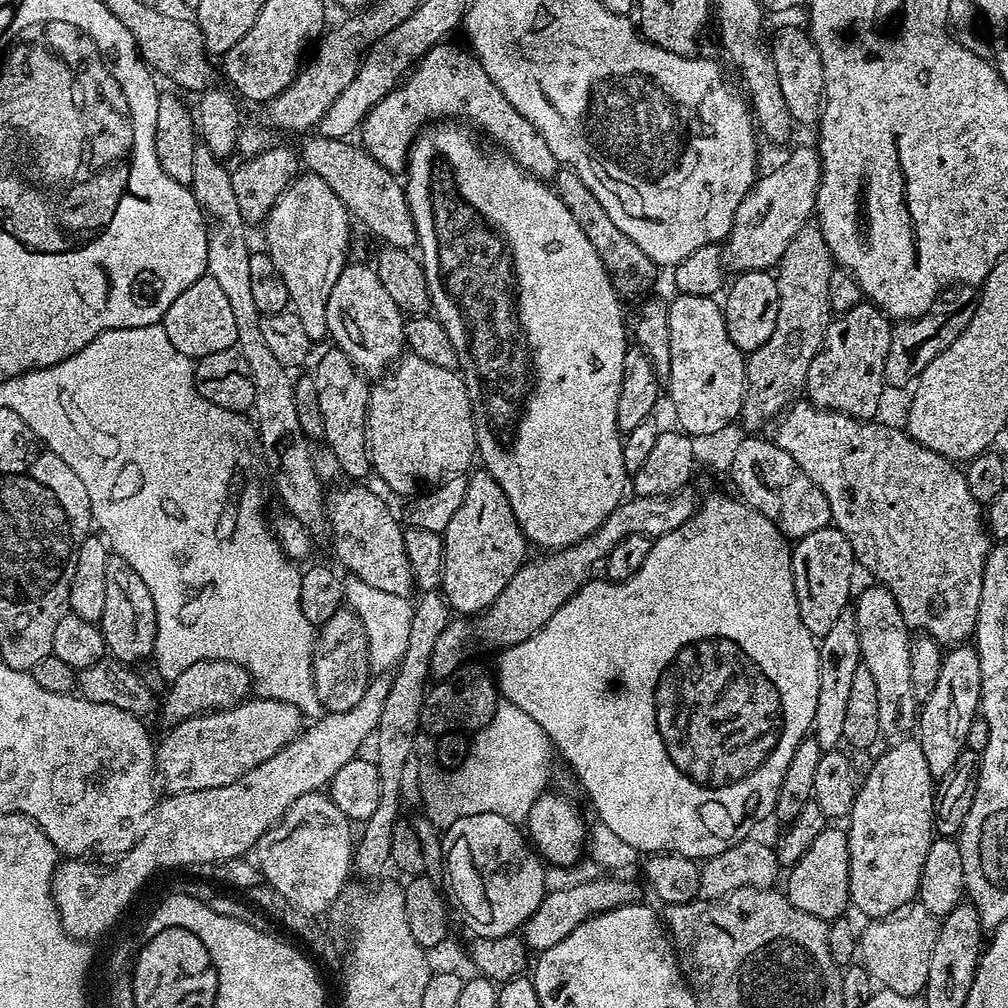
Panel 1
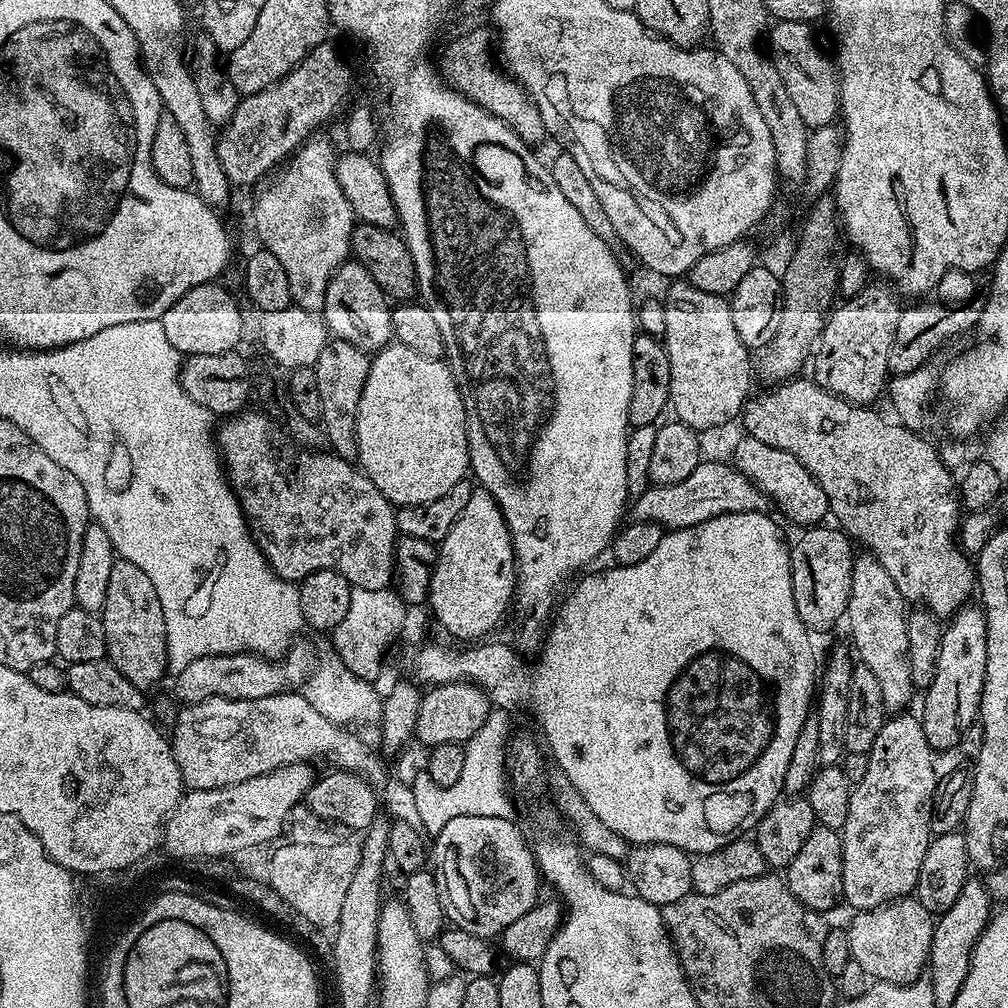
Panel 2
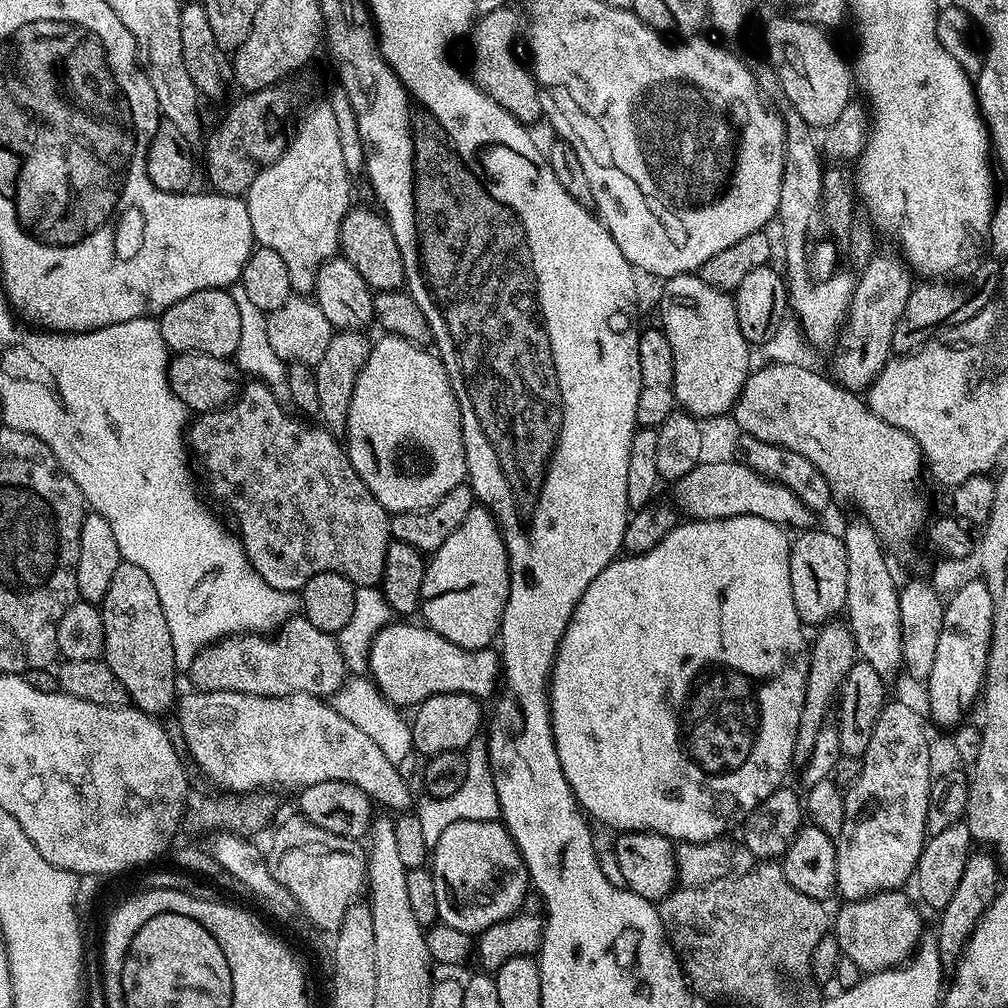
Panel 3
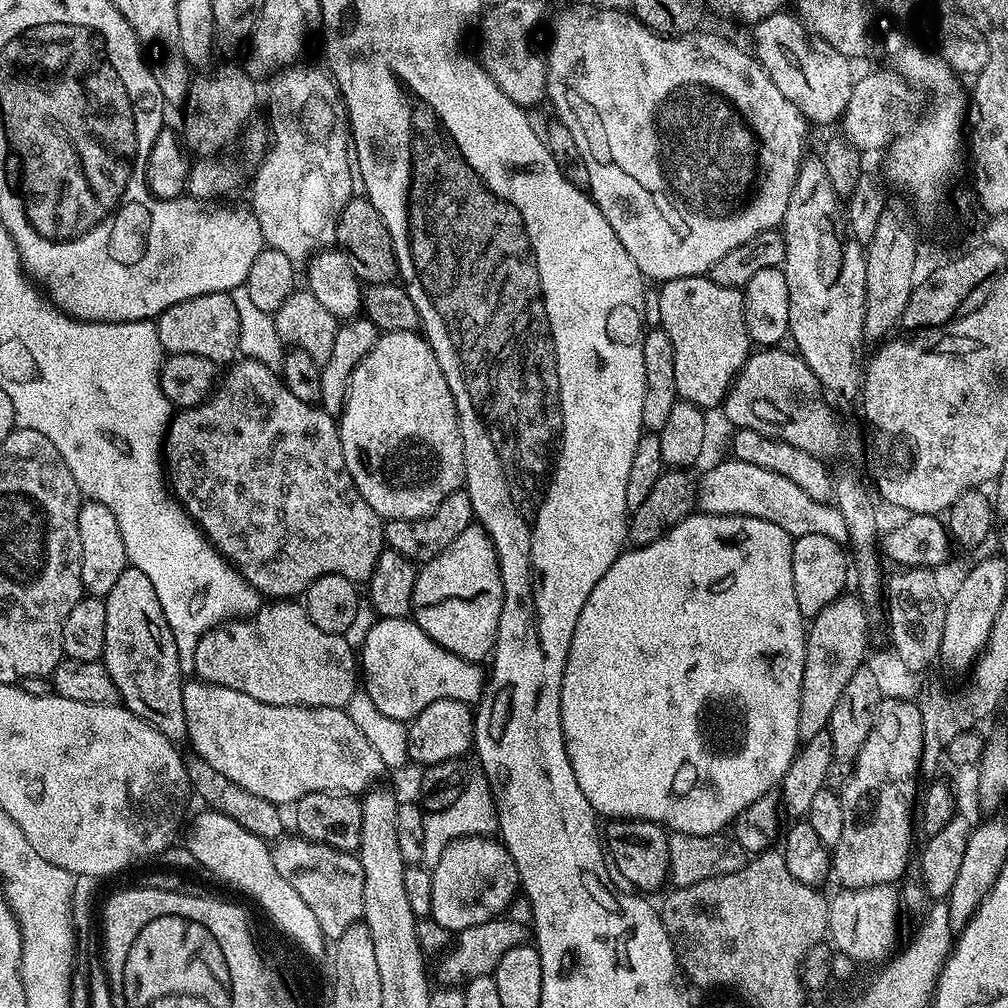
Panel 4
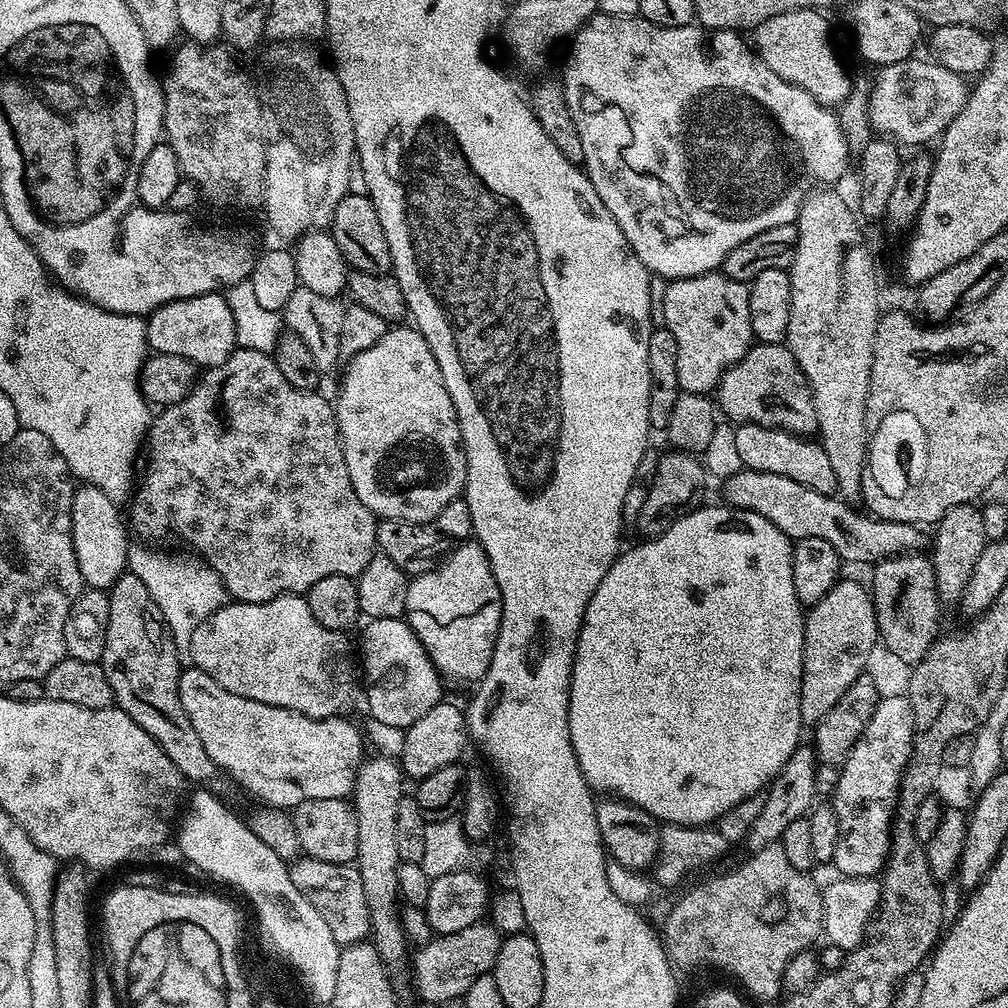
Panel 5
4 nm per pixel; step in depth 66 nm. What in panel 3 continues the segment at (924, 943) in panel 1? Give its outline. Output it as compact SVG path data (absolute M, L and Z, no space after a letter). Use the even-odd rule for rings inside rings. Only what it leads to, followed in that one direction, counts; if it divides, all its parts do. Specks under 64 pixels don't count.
M907 891L879 892L861 900L841 903L840 913L834 916L834 934L841 953L858 964L861 973L884 972L909 959L925 935L920 912L912 905Z

